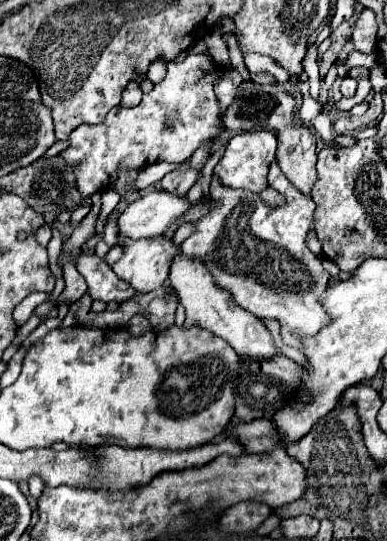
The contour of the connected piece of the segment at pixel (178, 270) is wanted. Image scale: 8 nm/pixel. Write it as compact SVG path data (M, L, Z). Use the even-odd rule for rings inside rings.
M184 223L178 227L178 231L174 233L174 243L176 243L176 257L172 261L170 267L170 277L168 277L168 285L174 289L174 293L178 293L180 303L186 309L186 321L184 321L184 329L190 327L200 327L200 329L208 329L214 335L222 337L224 341L228 341L238 355L242 357L252 357L252 359L268 359L274 357L278 353L270 331L262 325L262 321L248 313L246 309L242 309L240 305L234 303L234 299L230 297L230 293L226 293L226 289L214 285L214 277L210 277L210 271L206 269L206 265L202 265L202 259L196 257L186 257L180 249L182 239L186 239L192 233L192 223Z

